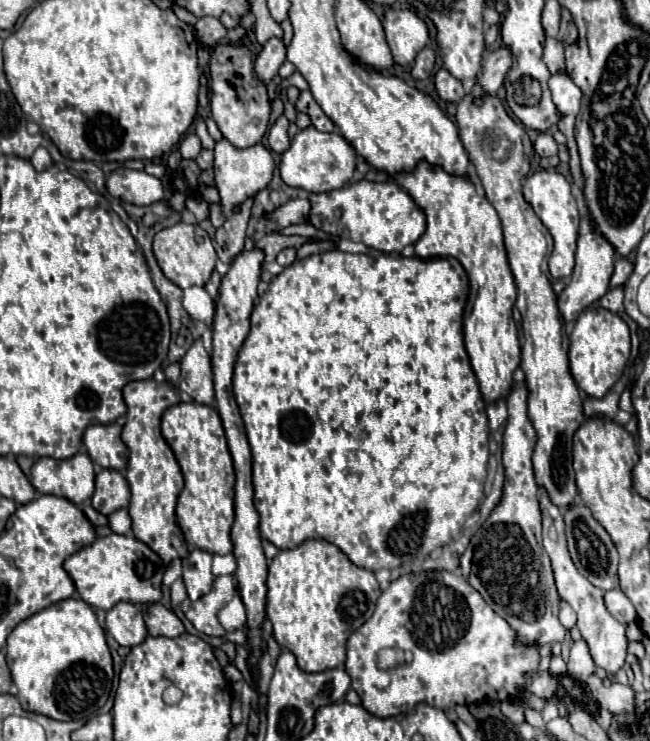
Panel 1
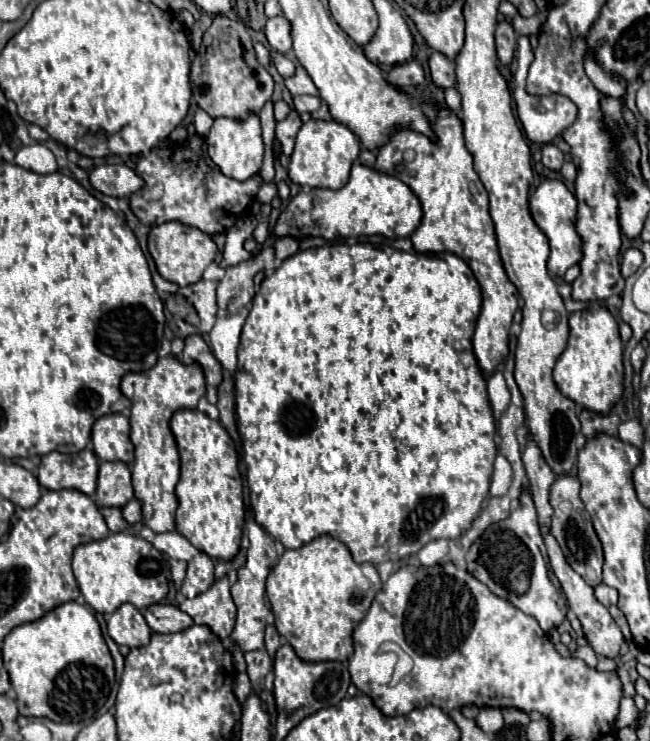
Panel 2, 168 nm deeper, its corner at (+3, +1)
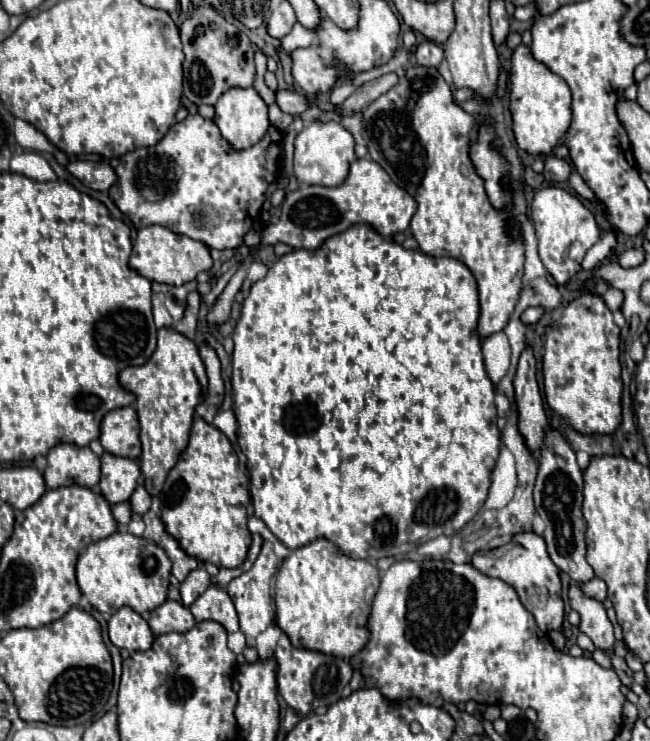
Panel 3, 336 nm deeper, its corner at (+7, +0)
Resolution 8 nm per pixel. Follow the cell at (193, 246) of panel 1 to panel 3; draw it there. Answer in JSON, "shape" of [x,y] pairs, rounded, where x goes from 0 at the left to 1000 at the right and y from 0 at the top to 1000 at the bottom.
{"shape":[[[232,304],[214,309],[198,358],[229,379],[254,385],[282,385],[288,379],[297,379],[309,366],[322,366],[328,360],[328,350],[322,344],[322,333],[309,325],[272,317],[251,304]]]}

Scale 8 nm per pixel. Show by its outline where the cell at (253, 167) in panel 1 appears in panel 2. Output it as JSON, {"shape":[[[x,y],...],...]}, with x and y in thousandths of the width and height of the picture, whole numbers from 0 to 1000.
{"shape":[[[386,154],[380,162],[365,165],[352,159],[331,159],[331,167],[325,170],[325,178],[318,184],[318,205],[325,216],[337,224],[337,229],[358,243],[383,243],[402,229],[405,221],[405,208],[408,208],[408,194],[402,186],[402,170],[398,159]]]}

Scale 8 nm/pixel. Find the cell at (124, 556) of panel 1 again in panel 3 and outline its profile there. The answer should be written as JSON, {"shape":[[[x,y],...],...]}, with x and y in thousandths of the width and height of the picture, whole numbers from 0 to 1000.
{"shape":[[[180,717],[165,727],[140,733],[118,757],[118,787],[137,814],[155,827],[177,827],[189,816],[226,827],[257,808],[263,757],[254,744],[220,725]]]}

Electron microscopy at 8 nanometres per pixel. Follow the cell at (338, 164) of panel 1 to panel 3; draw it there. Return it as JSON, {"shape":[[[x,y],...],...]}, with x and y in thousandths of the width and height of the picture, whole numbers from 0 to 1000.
{"shape":[[[482,163],[454,188],[451,231],[457,244],[469,250],[503,250],[503,252],[525,250],[537,233],[537,220],[546,215],[543,198],[546,198],[543,182],[534,174],[528,174],[528,169],[515,163],[503,163],[503,166]]]}

